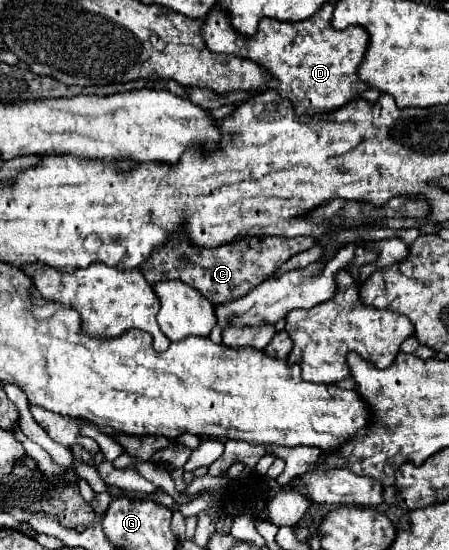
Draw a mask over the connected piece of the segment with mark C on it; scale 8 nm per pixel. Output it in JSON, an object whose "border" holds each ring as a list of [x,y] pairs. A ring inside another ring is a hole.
{"border":[[[174,235],[172,243],[168,243],[168,247],[160,247],[160,251],[154,251],[152,259],[148,259],[148,263],[144,263],[144,267],[140,269],[150,285],[156,279],[180,279],[190,287],[196,287],[208,301],[218,305],[244,297],[252,287],[260,285],[266,277],[274,275],[292,255],[298,255],[300,251],[312,247],[312,243],[314,239],[308,237],[272,237],[272,253],[250,255],[244,247],[236,243],[216,247],[216,251],[196,251],[196,247],[188,243],[188,239],[180,239],[180,235]]]}

